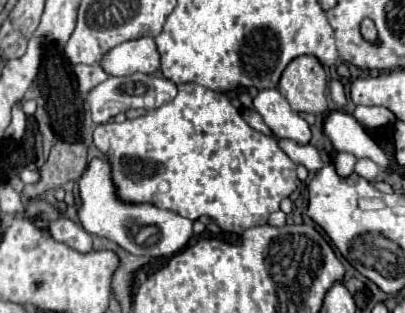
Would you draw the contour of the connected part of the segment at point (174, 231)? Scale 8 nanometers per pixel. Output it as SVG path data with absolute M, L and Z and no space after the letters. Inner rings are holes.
M93 158L83 174L79 176L79 206L77 216L81 220L81 226L95 236L107 238L117 242L121 248L135 256L173 256L175 252L183 250L193 236L193 222L189 218L183 218L171 210L161 210L157 206L135 204L135 202L119 202L119 194L115 194L115 184L111 182L111 164L107 158ZM145 226L145 238L137 238L135 230Z

